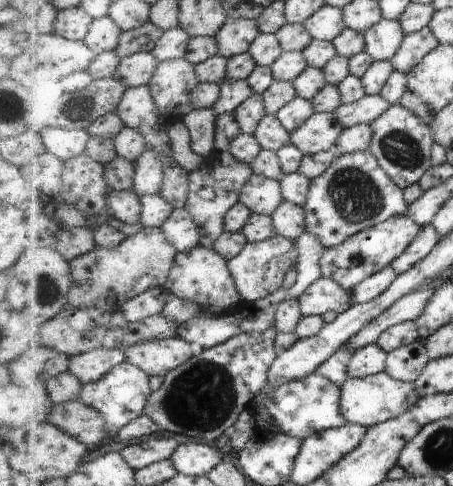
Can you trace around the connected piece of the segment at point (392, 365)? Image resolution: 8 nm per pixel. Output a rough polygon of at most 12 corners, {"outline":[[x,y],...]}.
{"outline":[[423,339],[389,353],[386,372],[416,383],[432,361]]}

